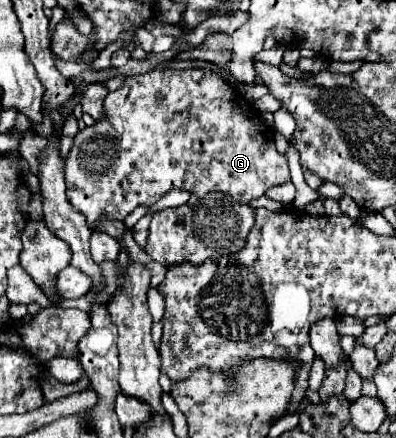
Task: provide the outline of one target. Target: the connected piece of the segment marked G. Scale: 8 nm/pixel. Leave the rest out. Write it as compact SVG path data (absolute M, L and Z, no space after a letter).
M153 69L127 77L123 87L105 97L105 119L77 133L65 161L67 199L87 217L89 225L97 219L123 221L135 207L151 207L171 189L183 189L199 197L209 191L221 191L233 195L239 203L249 203L261 197L269 187L289 181L287 157L275 149L263 117L237 89L211 69Z

